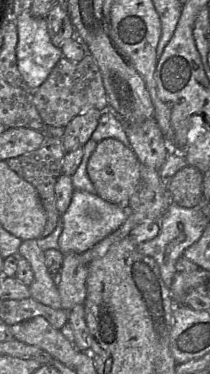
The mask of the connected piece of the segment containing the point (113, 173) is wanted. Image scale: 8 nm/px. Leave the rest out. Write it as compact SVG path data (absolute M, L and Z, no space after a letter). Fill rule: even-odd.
M106 138L97 144L92 153L87 173L100 198L116 205L126 205L138 186L140 169L141 163L131 147L118 139Z

